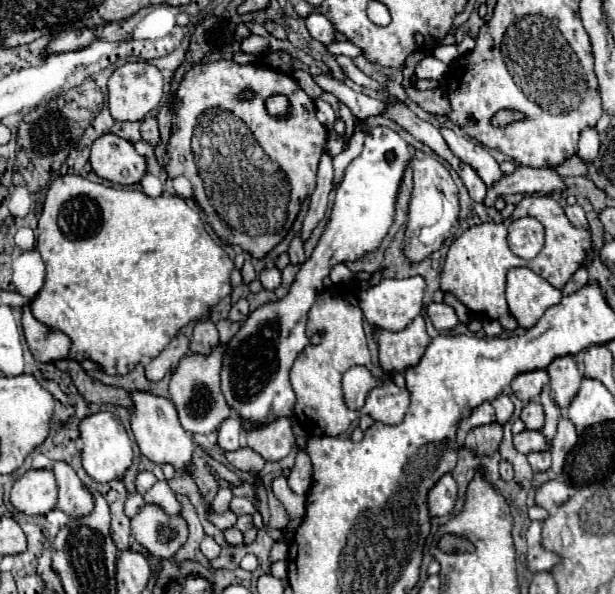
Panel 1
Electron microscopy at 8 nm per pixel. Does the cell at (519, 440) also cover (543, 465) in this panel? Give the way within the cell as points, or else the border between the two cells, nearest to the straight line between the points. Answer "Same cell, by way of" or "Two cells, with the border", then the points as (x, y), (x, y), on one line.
Two cells, with the border (527, 456), (530, 453), (535, 452), (551, 452)

